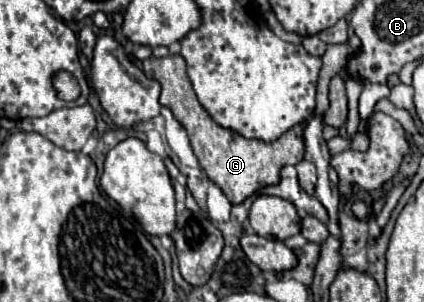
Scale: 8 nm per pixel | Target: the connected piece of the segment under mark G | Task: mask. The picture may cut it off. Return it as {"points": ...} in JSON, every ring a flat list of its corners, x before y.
{"points":[[171,54,167,58,149,58,143,62,143,72,147,78,153,78,161,84,161,106,169,108,173,116,181,122,185,128,191,148,199,160,199,166,207,174,211,182,215,182,223,194,227,194,231,204,241,204,245,198,255,194,259,188,265,188,269,184,277,184,279,170,287,164,295,164,303,158,303,144,301,144,301,128,295,126,289,132,285,132,275,142,261,142,261,140,249,140,243,138,231,130,225,130,217,126,211,116,205,112,205,108,199,104,189,76,185,68,185,60,179,54]]}

